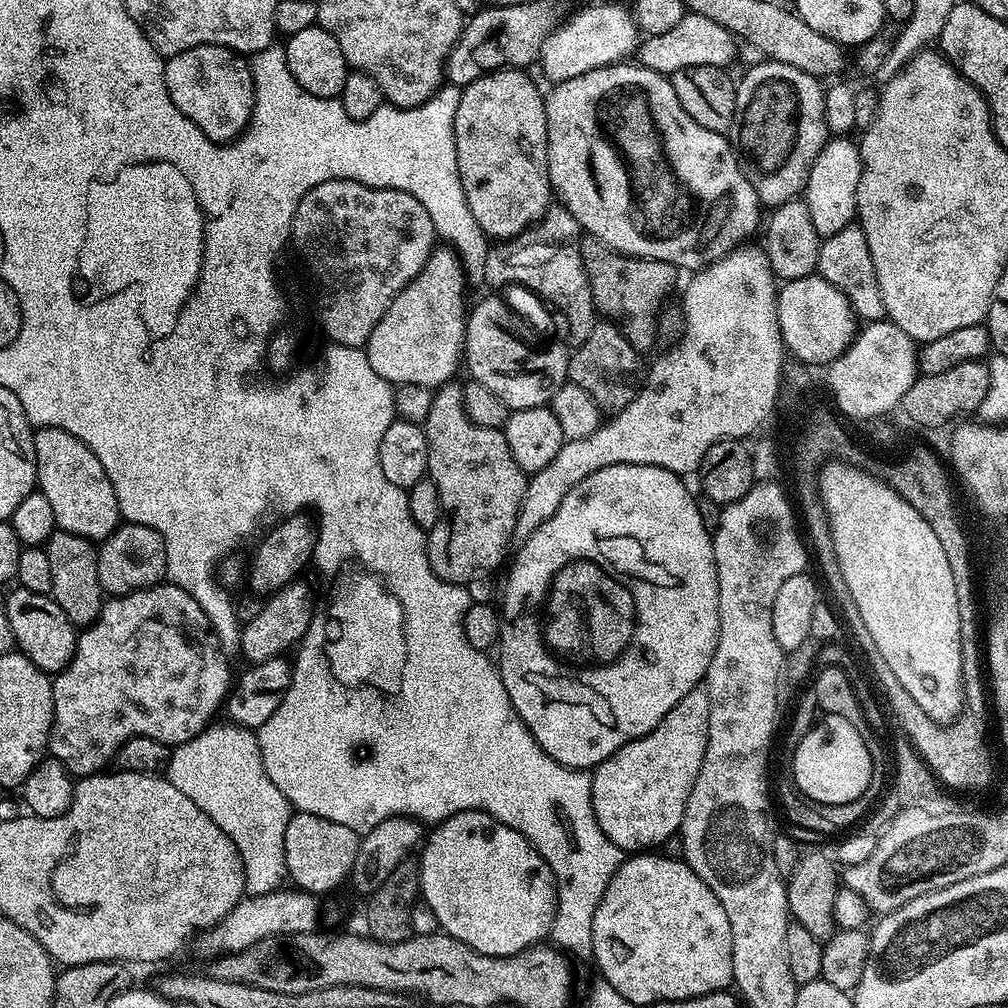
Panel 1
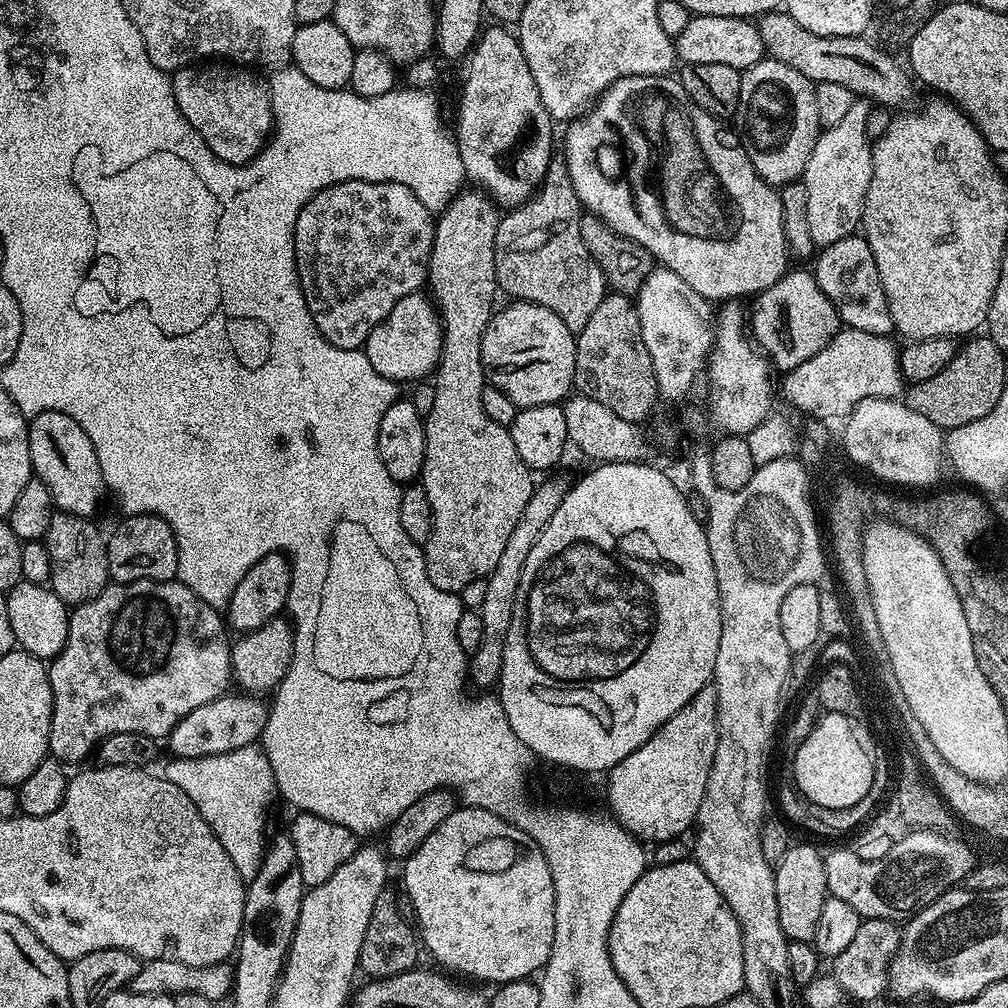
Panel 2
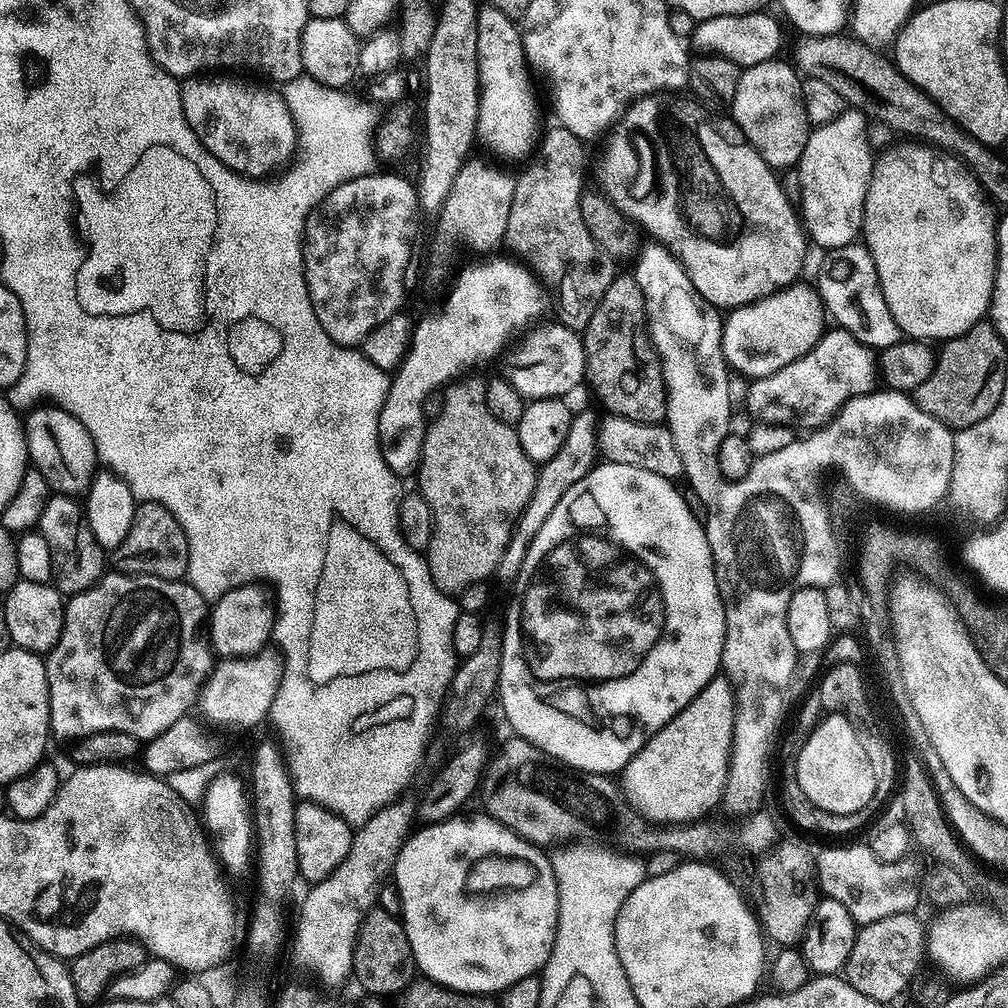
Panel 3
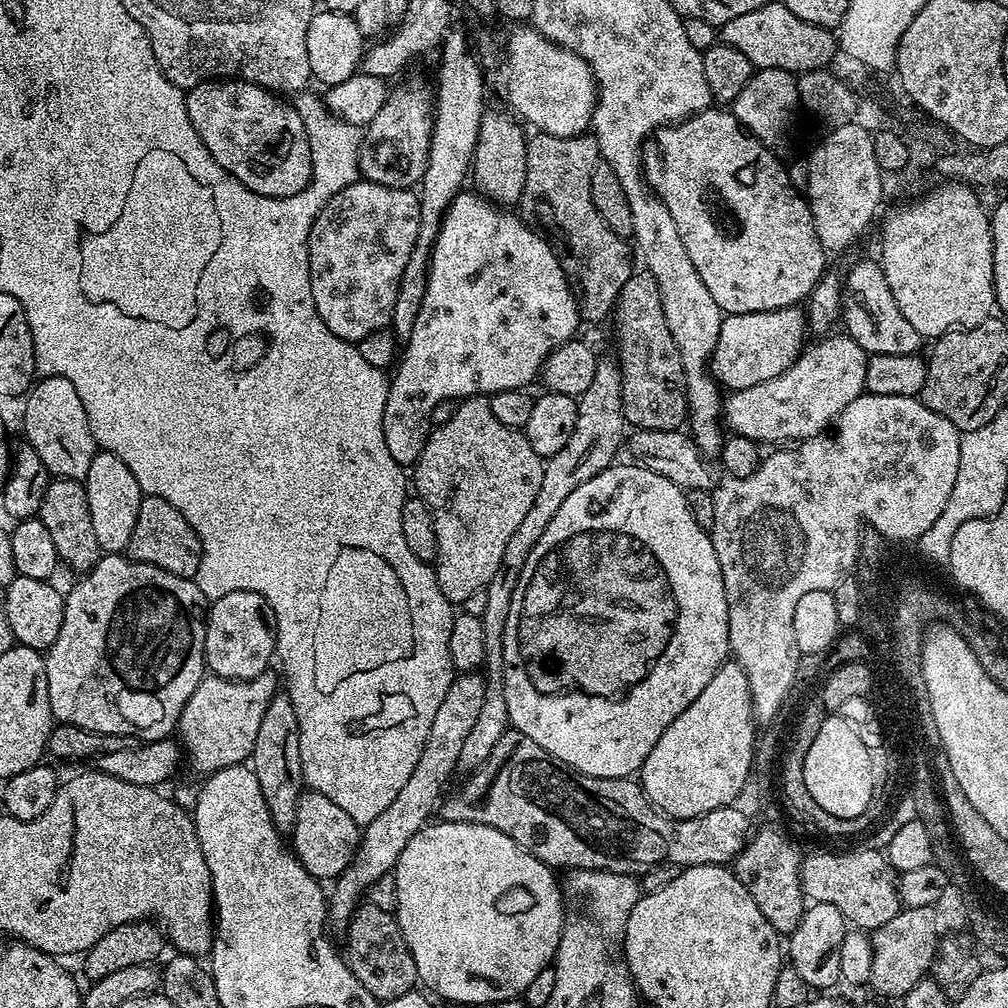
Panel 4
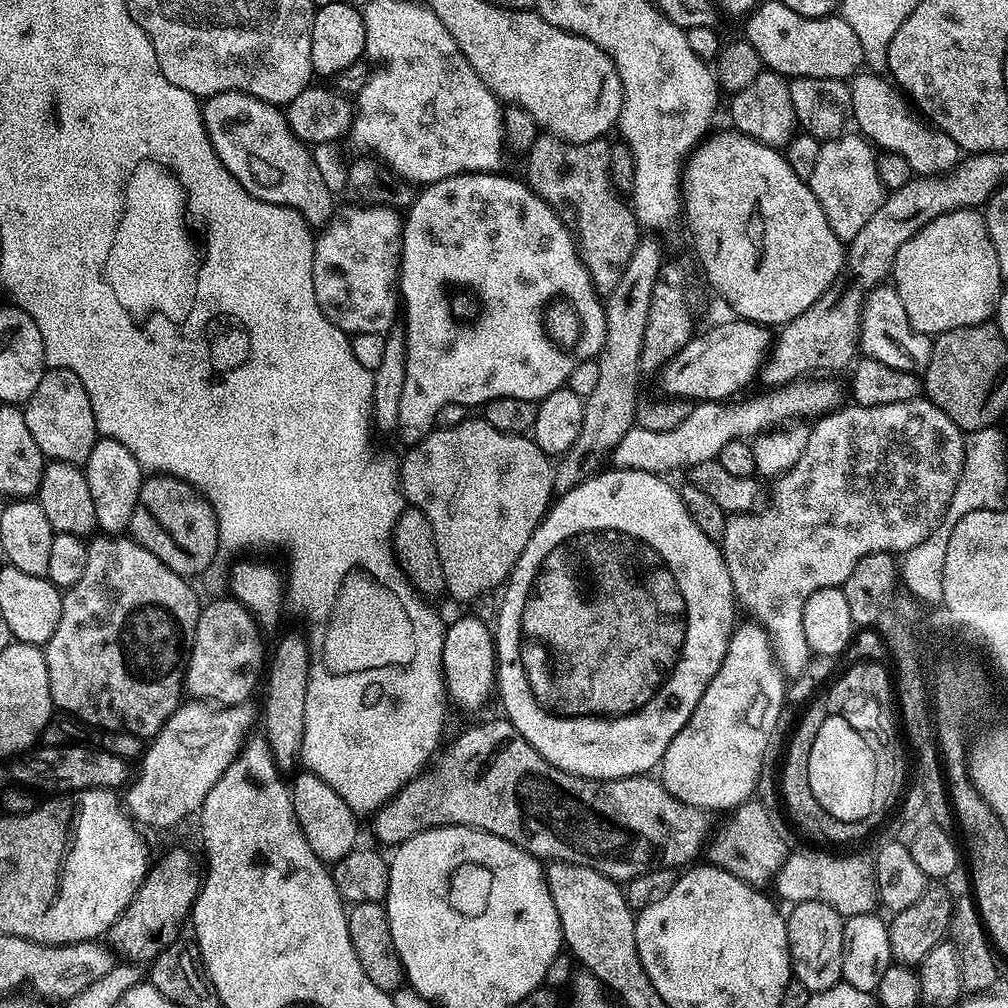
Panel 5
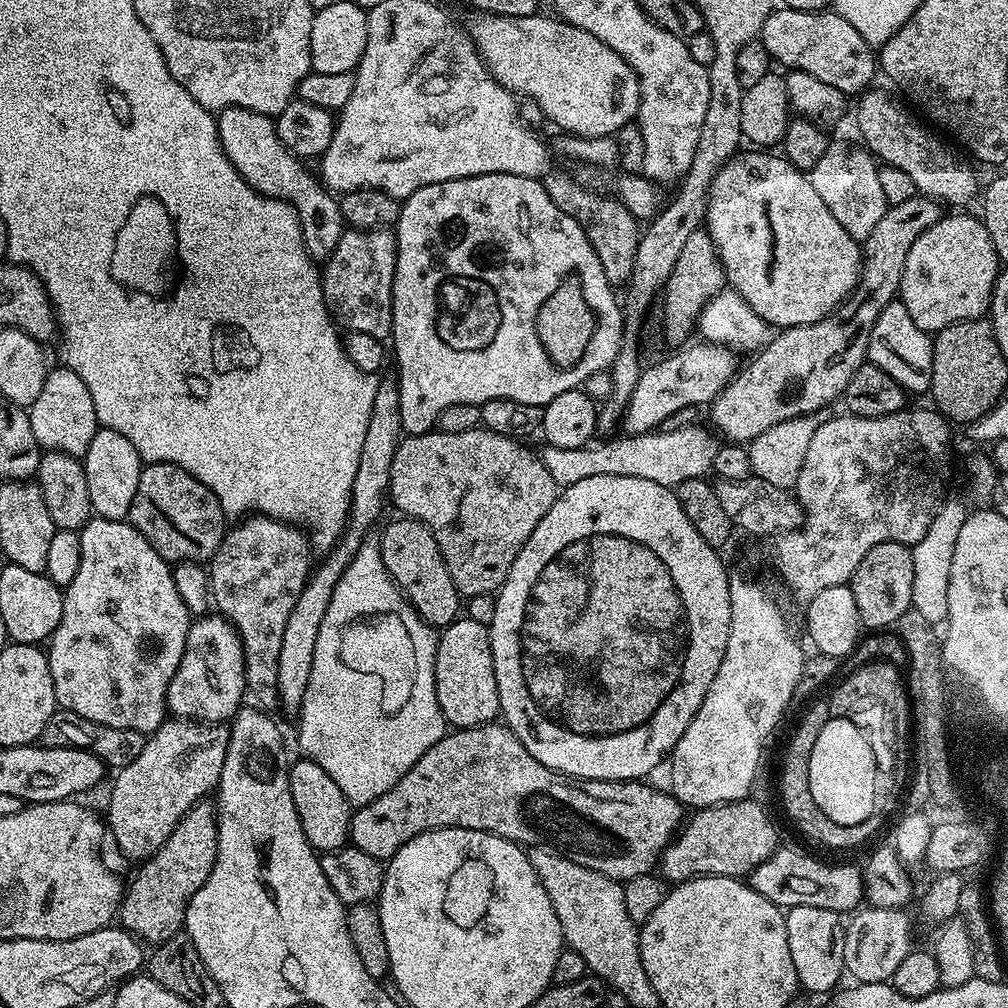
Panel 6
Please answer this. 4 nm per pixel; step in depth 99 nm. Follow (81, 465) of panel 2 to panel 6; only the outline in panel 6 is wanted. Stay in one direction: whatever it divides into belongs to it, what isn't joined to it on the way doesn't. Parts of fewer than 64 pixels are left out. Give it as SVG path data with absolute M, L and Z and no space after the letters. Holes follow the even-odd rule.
M56 366L49 371L46 382L42 382L42 391L28 408L30 426L34 429L34 438L38 438L41 449L49 452L61 452L81 458L90 450L90 442L98 431L94 414L94 398L86 390L86 382L74 374L74 370Z

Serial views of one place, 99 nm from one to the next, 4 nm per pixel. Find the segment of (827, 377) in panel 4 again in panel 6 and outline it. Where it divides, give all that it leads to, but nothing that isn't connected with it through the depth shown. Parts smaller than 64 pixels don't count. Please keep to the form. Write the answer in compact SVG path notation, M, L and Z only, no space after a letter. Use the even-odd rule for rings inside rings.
M695 422L682 426L678 430L664 428L654 432L643 432L640 436L622 434L619 435L621 437L618 440L612 440L616 438L605 439L608 441L605 444L598 445L597 448L592 448L593 446L559 448L553 444L548 444L544 446L544 449L539 449L538 455L542 466L546 466L546 470L550 470L550 478L554 478L554 482L561 489L569 488L574 482L582 482L582 478L621 476L622 478L646 478L646 482L658 482L662 487L674 490L690 478L704 478L712 472L712 463L718 447L718 440L707 427L704 429L700 424L700 422Z

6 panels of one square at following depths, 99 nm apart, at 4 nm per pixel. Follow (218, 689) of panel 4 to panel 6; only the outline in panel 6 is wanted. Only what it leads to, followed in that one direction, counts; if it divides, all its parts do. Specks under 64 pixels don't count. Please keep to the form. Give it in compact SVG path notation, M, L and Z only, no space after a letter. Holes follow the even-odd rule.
M168 718L161 724L157 732L151 733L145 739L142 746L142 754L138 754L138 758L134 758L134 762L130 762L130 766L119 769L115 773L116 781L112 784L112 793L108 796L108 820L106 816L106 828L110 833L110 840L120 847L120 852L124 856L129 856L130 859L136 860L135 862L143 862L148 857L154 855L158 849L164 845L166 838L170 838L170 834L178 826L178 822L184 817L195 804L201 803L205 799L204 796L213 791L216 785L220 782L220 775L222 774L222 766L226 762L226 746L228 745L228 728L224 726L217 726L207 722L197 722L195 720L185 720L183 718Z

